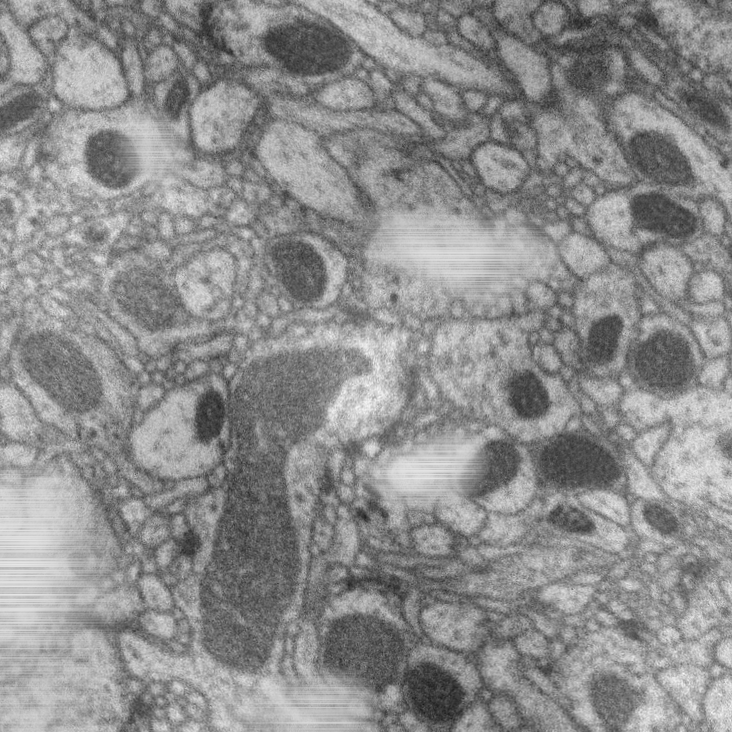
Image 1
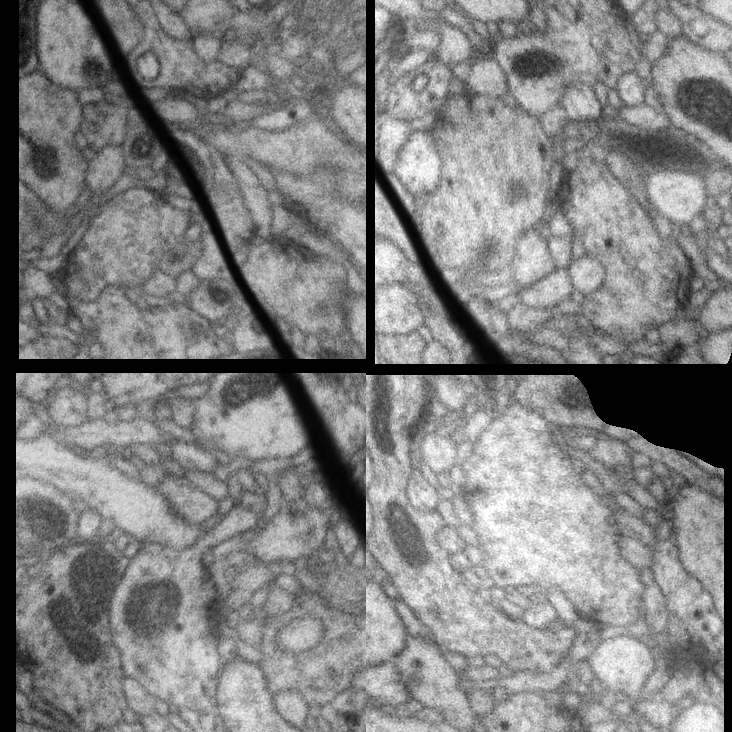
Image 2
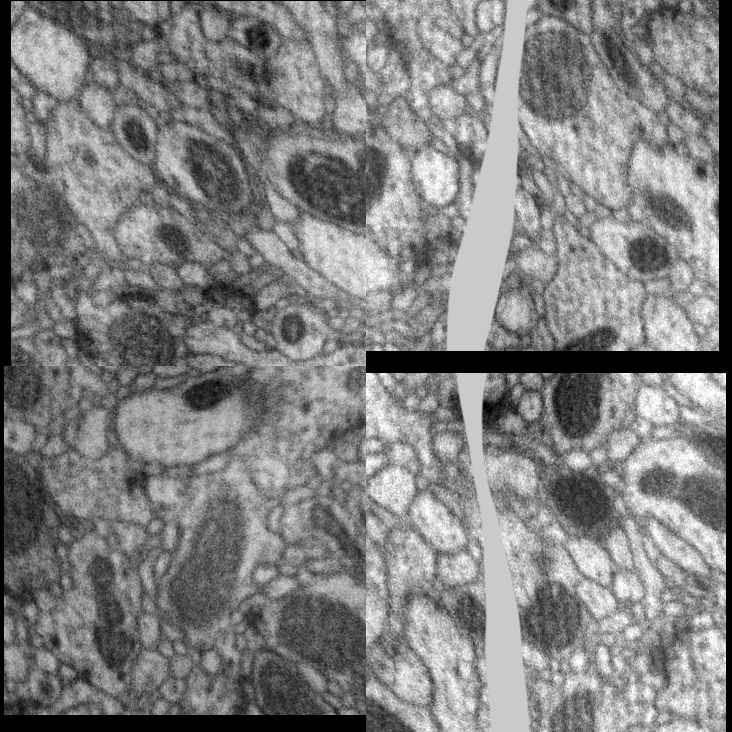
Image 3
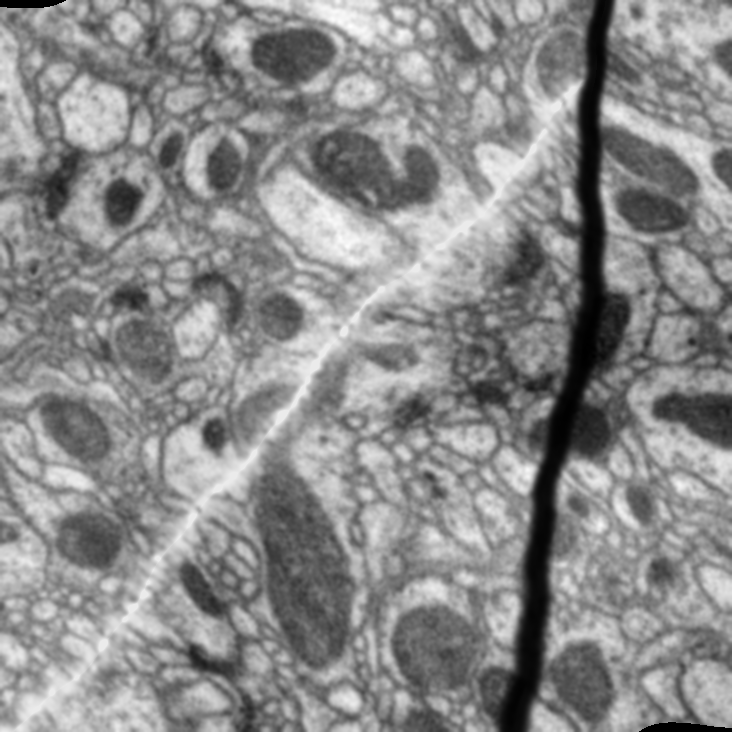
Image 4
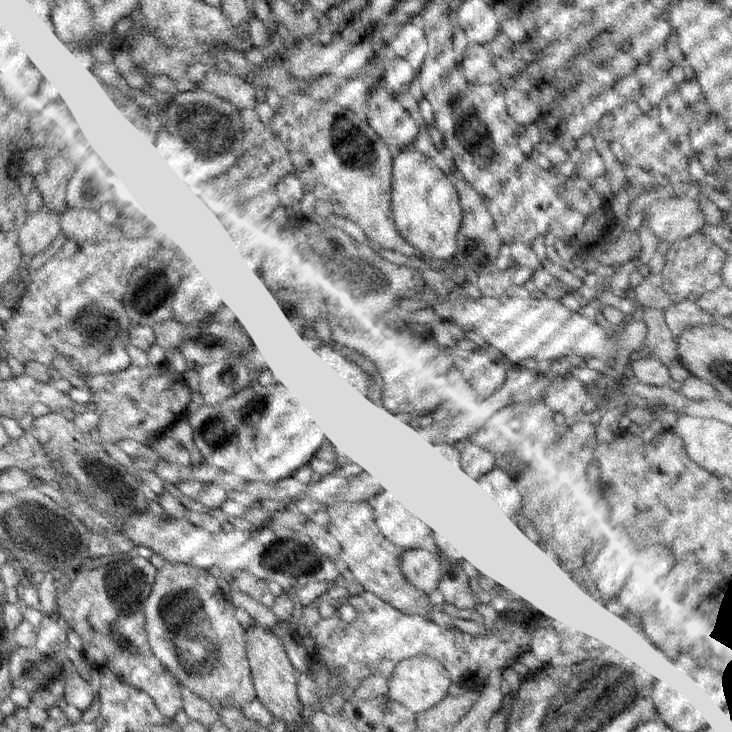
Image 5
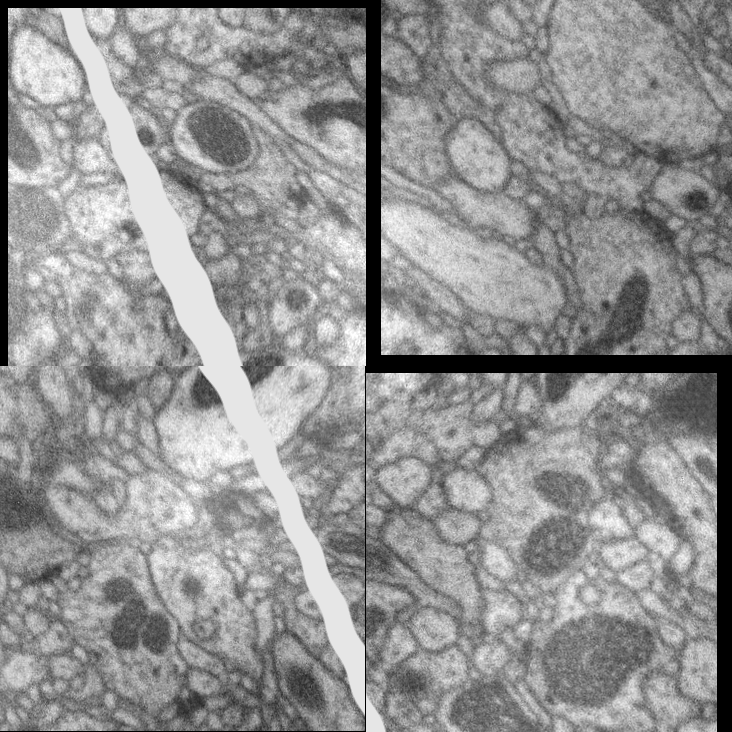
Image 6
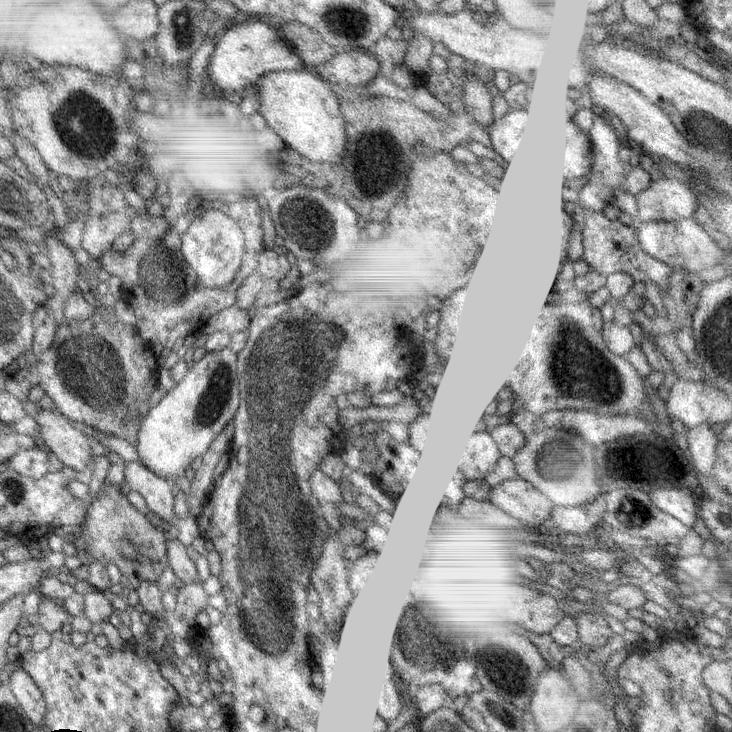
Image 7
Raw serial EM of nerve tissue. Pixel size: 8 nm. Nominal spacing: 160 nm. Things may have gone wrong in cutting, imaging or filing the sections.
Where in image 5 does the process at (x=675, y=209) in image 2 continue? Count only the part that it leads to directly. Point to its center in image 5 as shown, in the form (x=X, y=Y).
(x=713, y=445)

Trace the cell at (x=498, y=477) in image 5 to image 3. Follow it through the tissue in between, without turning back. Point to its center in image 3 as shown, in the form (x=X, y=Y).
(x=440, y=529)

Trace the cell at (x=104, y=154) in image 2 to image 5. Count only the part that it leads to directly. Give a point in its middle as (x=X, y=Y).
(x=38, y=230)

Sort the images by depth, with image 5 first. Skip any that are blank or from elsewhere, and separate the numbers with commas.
5, 2, 6, 3, 4, 1, 7

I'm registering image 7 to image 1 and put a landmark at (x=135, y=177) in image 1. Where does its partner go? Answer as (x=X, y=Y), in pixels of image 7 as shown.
(x=135, y=149)

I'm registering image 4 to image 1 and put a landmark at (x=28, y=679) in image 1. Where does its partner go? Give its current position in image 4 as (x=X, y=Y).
(x=124, y=685)

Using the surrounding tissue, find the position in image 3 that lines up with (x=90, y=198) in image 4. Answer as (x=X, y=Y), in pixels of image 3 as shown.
(x=69, y=164)

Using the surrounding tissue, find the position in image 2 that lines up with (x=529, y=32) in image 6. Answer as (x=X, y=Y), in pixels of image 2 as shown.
(x=441, y=496)

